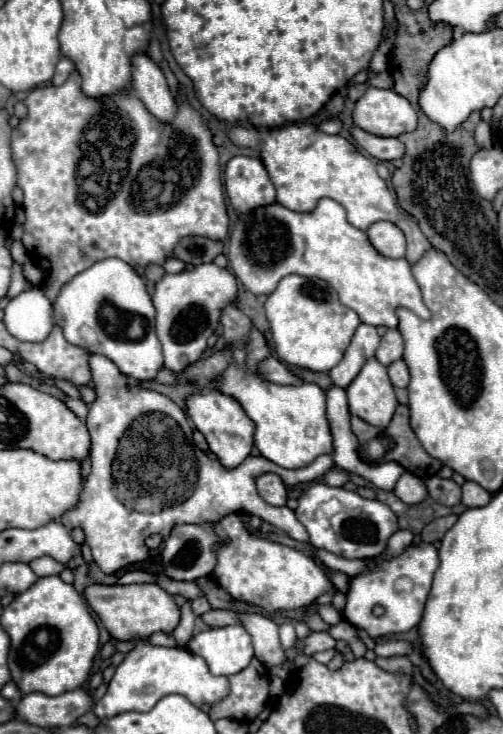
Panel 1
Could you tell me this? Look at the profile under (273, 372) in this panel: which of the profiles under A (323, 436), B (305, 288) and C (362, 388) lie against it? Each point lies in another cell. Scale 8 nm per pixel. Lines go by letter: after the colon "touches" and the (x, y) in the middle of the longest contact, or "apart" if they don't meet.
A: touches (268, 380)
B: touches (280, 359)
C: apart

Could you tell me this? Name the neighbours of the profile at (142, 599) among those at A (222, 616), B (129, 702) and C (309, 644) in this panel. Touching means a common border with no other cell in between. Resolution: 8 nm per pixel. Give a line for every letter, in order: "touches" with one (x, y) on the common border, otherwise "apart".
A: apart
B: touches (139, 637)
C: apart

